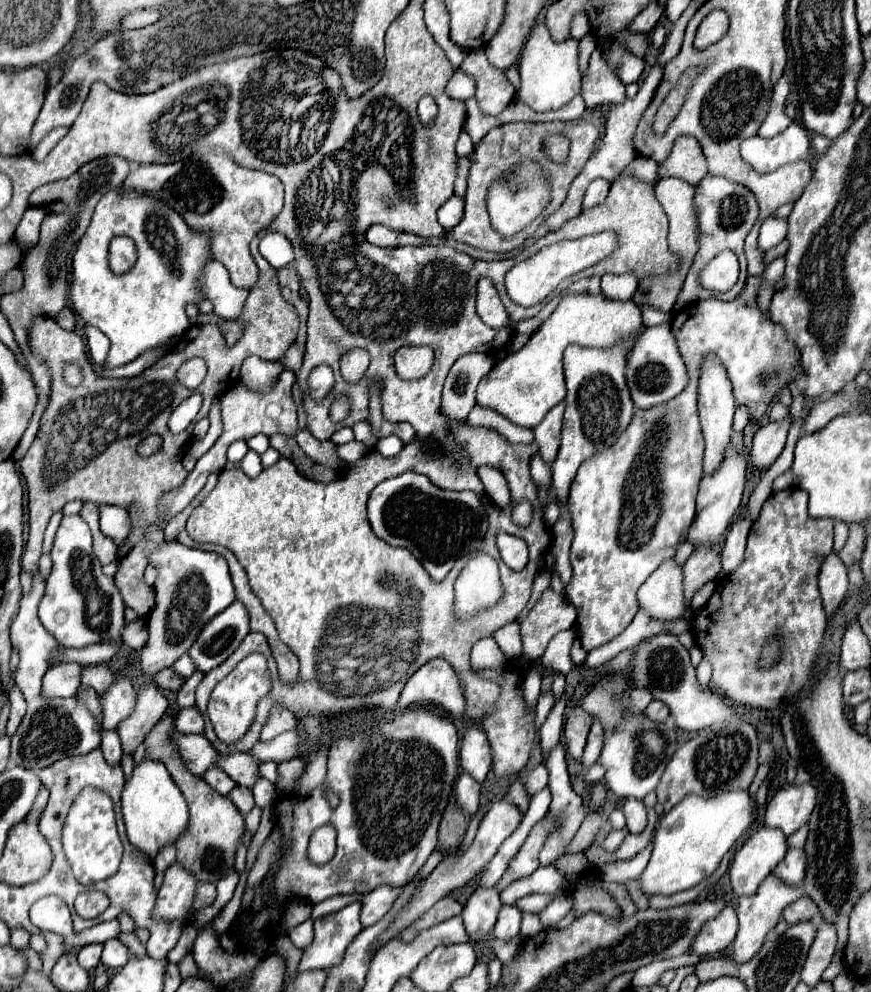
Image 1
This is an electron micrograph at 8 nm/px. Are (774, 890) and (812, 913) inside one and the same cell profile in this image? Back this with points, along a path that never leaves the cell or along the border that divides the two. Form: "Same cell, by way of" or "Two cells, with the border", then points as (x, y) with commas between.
Two cells, with the border (782, 922), (784, 910), (788, 906), (790, 906), (790, 904), (796, 902), (798, 898), (801, 898), (805, 893)

